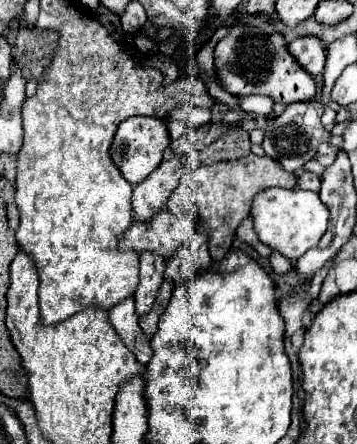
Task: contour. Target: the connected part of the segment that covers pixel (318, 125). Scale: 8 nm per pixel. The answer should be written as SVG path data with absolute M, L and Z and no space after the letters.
M314 97L312 101L302 101L302 103L292 103L286 107L286 111L280 117L274 117L268 127L264 129L264 141L262 147L266 151L268 157L272 157L274 161L278 161L284 169L288 171L300 171L310 159L314 159L316 149L320 143L330 141L330 131L324 129L320 117L326 109L334 109L338 111L340 105L336 105L334 101L330 101L328 105L320 103L320 97Z

